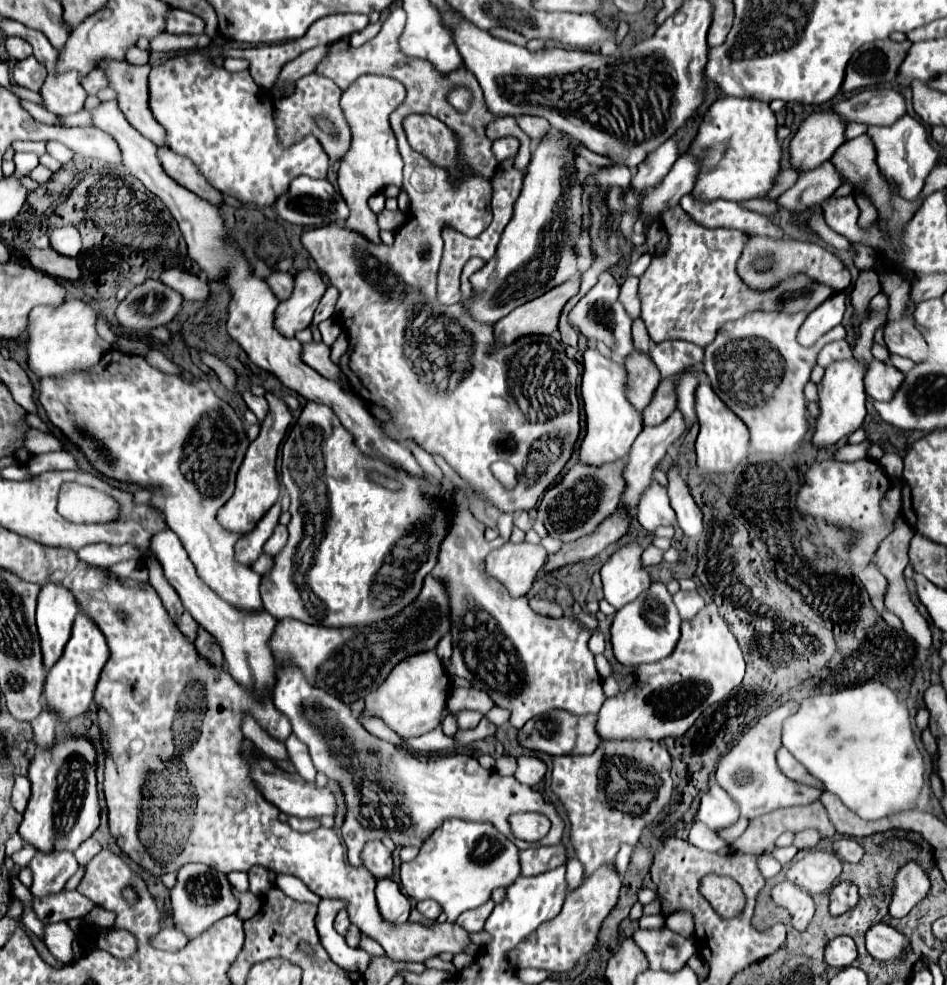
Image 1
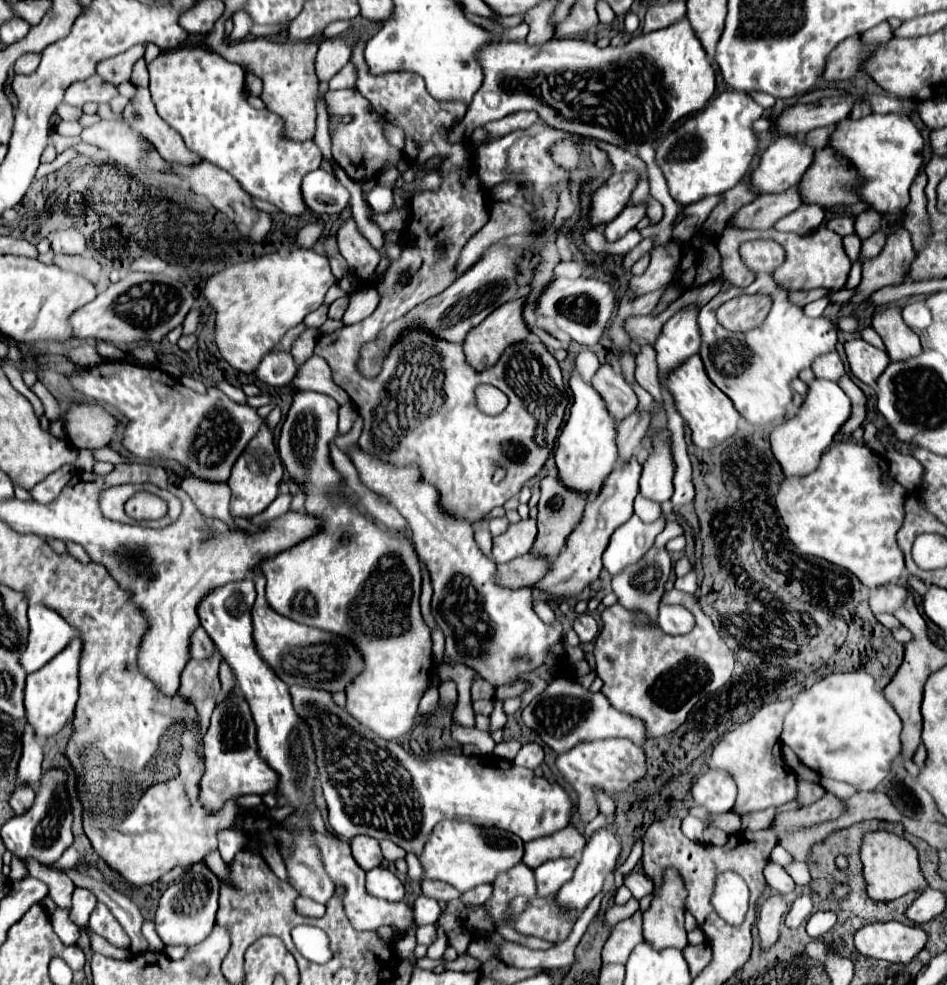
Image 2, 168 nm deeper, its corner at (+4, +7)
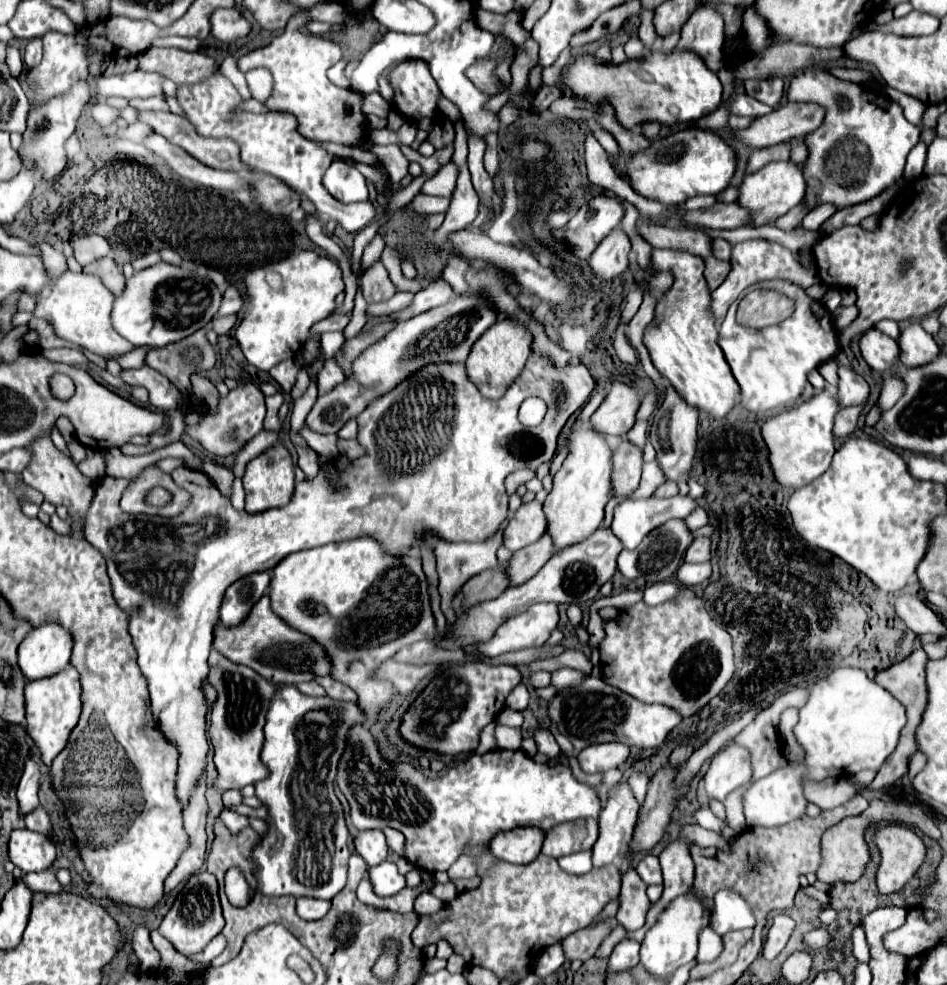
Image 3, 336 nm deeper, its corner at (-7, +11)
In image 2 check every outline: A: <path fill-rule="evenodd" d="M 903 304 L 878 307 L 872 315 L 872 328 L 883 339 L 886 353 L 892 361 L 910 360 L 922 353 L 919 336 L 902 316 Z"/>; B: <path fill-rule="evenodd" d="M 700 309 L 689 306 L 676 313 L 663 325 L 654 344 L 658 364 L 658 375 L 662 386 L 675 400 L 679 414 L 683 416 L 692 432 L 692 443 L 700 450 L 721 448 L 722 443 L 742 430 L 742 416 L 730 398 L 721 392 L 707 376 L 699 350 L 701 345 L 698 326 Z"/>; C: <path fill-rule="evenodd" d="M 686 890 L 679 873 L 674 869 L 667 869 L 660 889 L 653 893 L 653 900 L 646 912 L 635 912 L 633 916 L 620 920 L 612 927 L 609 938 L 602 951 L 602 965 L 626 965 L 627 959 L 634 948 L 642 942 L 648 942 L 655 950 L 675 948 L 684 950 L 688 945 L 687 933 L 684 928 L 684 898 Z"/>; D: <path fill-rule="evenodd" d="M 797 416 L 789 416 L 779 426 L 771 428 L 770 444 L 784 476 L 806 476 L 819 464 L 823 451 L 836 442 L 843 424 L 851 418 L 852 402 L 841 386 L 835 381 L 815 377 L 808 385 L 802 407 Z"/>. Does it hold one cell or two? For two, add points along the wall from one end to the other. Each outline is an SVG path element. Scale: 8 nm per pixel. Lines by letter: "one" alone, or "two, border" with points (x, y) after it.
A: one
B: two, border (698, 353), (691, 355), (673, 371), (665, 379), (663, 385)
C: two, border (642, 913), (641, 935), (644, 940)
D: one

